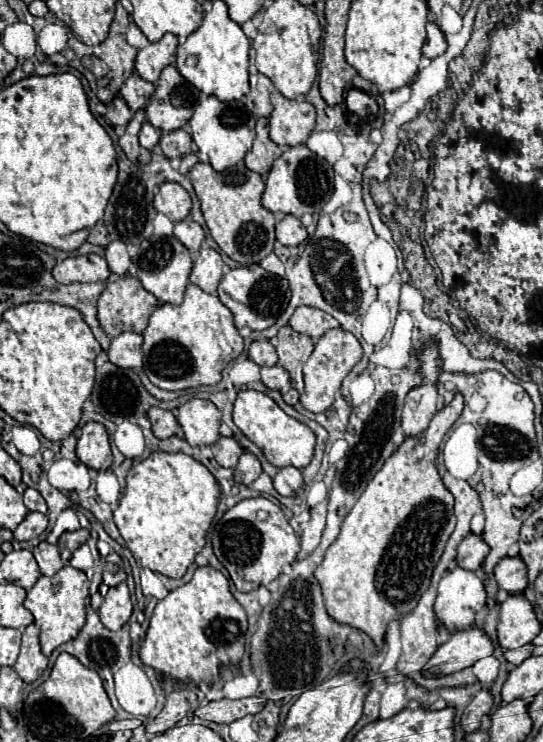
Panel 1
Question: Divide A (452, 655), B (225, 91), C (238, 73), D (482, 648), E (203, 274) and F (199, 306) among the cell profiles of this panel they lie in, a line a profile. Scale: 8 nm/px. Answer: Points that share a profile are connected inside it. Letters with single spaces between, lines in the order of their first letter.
A D
B C
E
F

